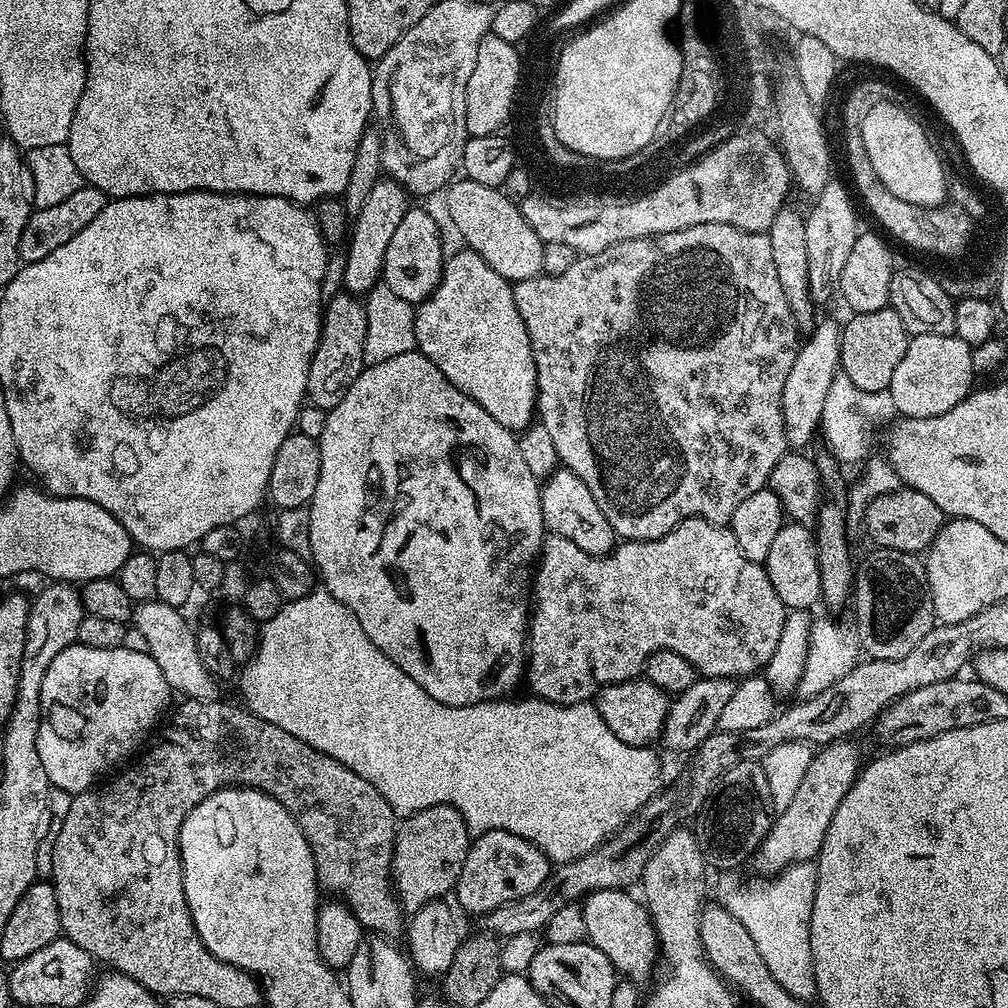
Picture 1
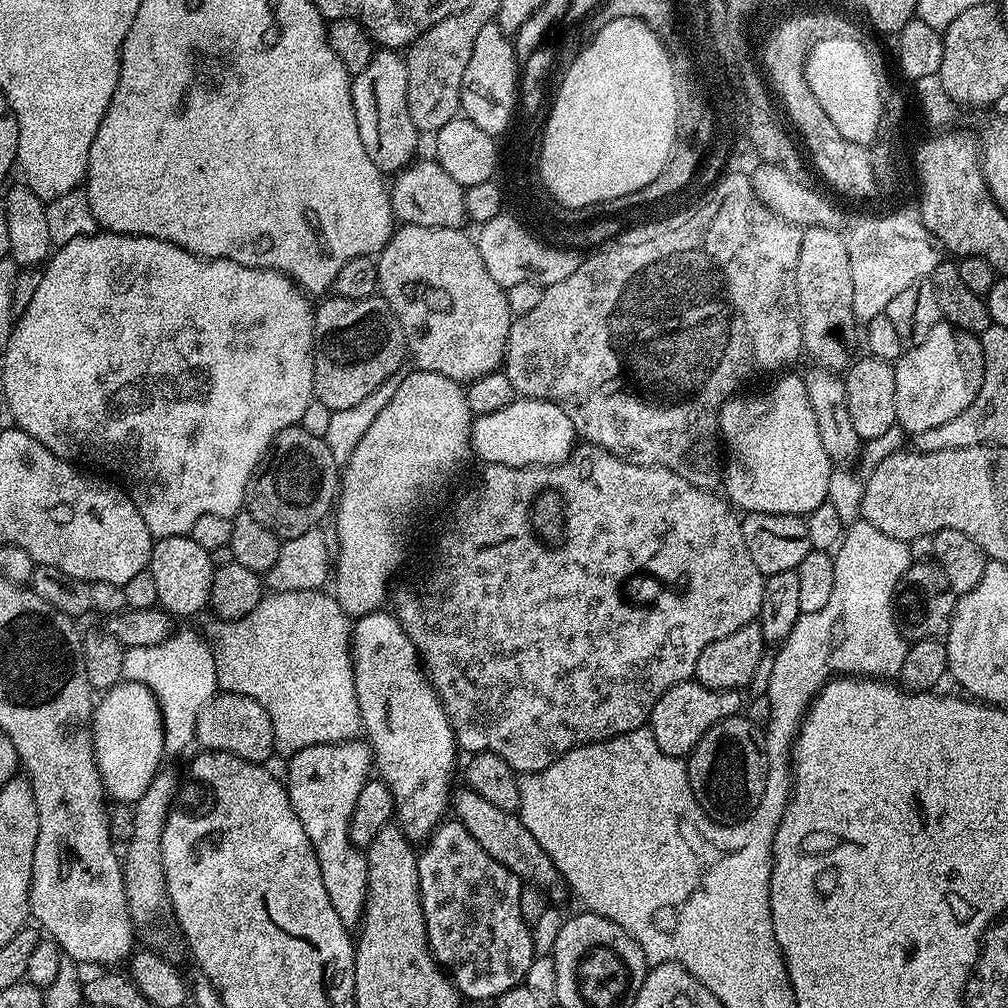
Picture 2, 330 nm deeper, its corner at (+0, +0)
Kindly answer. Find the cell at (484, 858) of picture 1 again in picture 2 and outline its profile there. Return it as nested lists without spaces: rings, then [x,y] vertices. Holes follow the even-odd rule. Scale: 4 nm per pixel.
[[[455,818],[445,819],[433,830],[419,849],[416,865],[420,901],[426,918],[432,956],[452,977],[461,997],[468,999],[469,996],[472,1000],[492,1002],[502,994],[521,987],[538,955],[538,949],[532,945],[533,929],[524,921],[520,909],[522,881],[506,866],[502,866],[502,862],[490,858],[490,854],[486,854],[486,850],[482,850],[482,846],[474,842],[474,834],[470,834],[470,830],[466,830],[466,826],[462,826]]]

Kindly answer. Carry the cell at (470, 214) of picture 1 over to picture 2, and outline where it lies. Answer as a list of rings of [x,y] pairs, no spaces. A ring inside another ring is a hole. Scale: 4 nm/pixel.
[[[417,159],[404,168],[403,171],[395,173],[390,184],[390,195],[392,198],[392,212],[396,215],[400,224],[413,224],[414,226],[430,226],[431,228],[459,228],[465,227],[468,215],[466,214],[465,188],[435,159]]]

